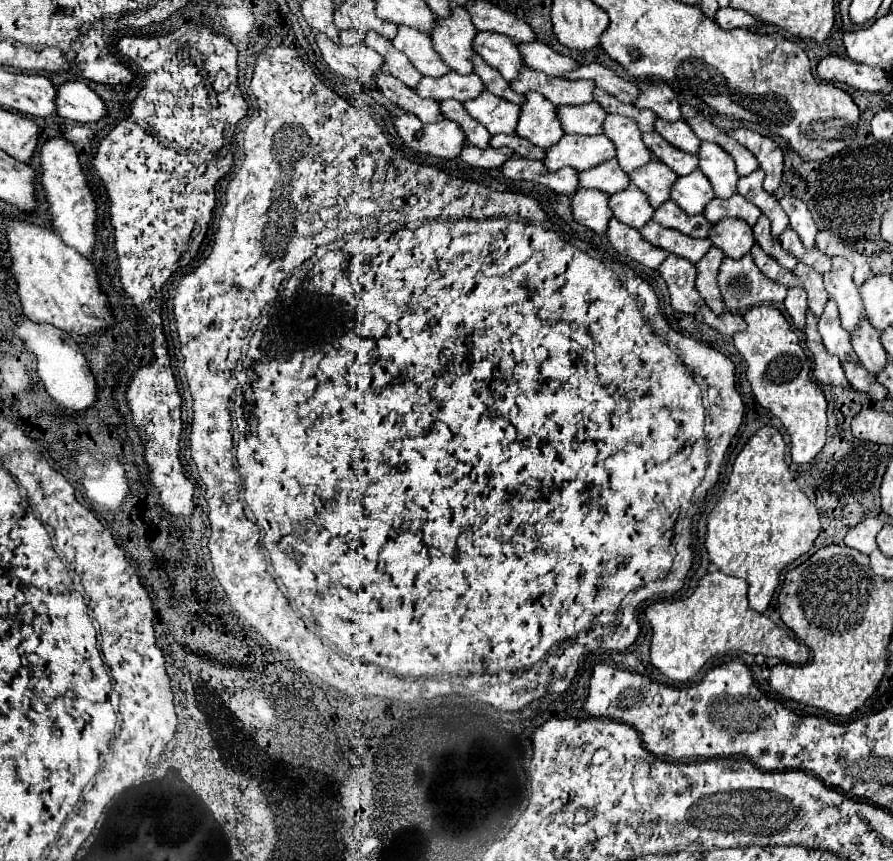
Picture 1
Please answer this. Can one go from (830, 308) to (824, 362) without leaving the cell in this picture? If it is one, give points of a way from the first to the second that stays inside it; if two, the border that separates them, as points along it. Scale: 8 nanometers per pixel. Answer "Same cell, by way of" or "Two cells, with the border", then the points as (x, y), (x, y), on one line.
Two cells, with the border (818, 318), (818, 330), (827, 351), (831, 355), (838, 357), (840, 362), (842, 362)

